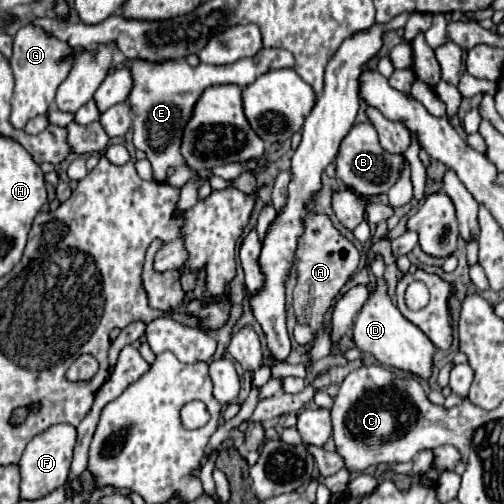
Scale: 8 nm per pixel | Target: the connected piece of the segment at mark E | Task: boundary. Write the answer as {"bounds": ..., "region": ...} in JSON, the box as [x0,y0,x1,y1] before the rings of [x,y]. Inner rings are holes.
{"bounds":[112,48,294,186],"region":[[[262,48],[256,56],[238,60],[228,66],[210,66],[202,62],[198,66],[190,66],[186,60],[164,60],[164,64],[156,64],[142,58],[132,58],[114,64],[112,70],[128,68],[132,74],[132,90],[128,94],[128,104],[134,114],[134,146],[142,150],[150,160],[156,180],[166,180],[166,170],[174,168],[178,172],[178,186],[184,186],[190,178],[190,168],[188,164],[184,164],[184,156],[180,156],[180,136],[184,132],[184,124],[188,124],[188,116],[192,116],[192,108],[196,106],[200,92],[218,84],[236,84],[244,88],[270,70],[292,66],[294,56],[288,50]]]}

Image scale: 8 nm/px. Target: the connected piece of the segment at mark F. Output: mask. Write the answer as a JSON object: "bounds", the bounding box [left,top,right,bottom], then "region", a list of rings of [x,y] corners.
{"bounds":[18,424,76,500],"region":[[[56,424],[46,432],[32,438],[18,462],[20,468],[20,498],[22,500],[38,500],[56,488],[62,488],[70,470],[72,450],[76,444],[76,428],[70,424]]]}

